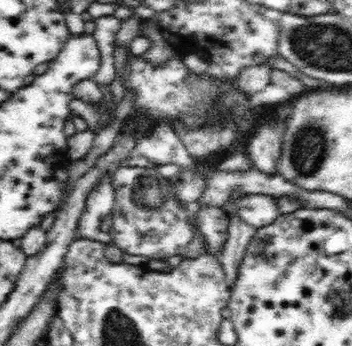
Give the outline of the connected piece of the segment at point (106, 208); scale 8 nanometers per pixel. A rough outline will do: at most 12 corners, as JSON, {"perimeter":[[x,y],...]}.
{"perimeter":[[112,172],[86,196],[78,236],[105,244],[112,236],[99,230],[115,201]]}

